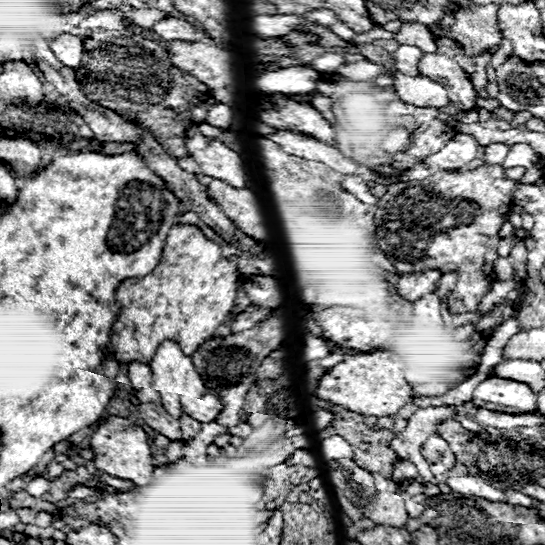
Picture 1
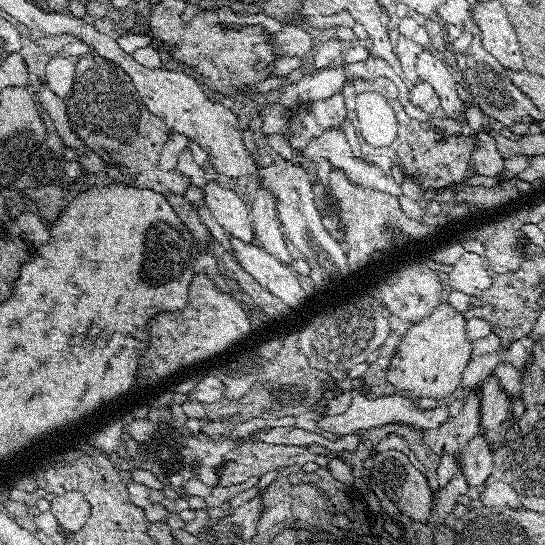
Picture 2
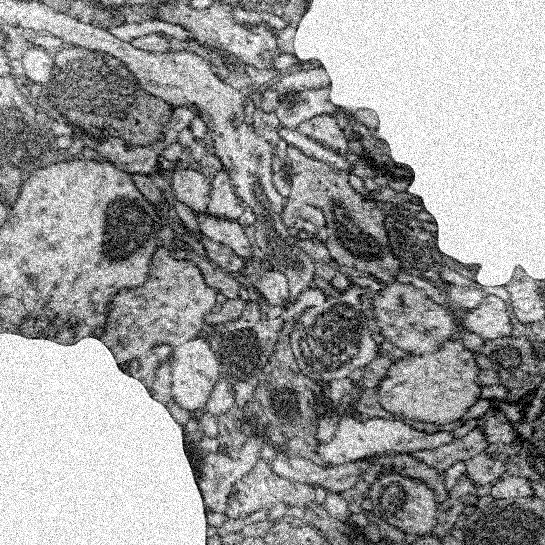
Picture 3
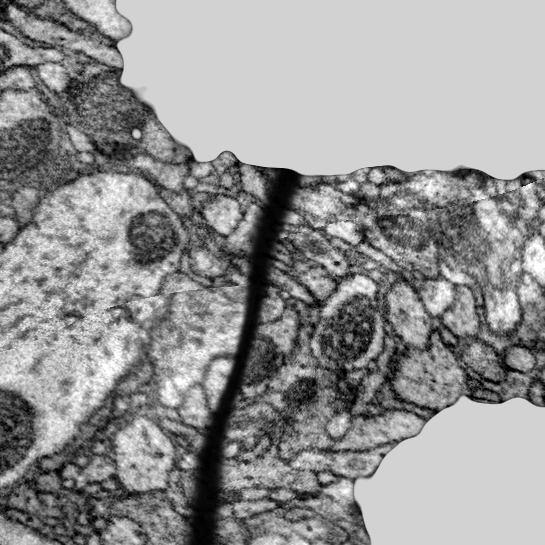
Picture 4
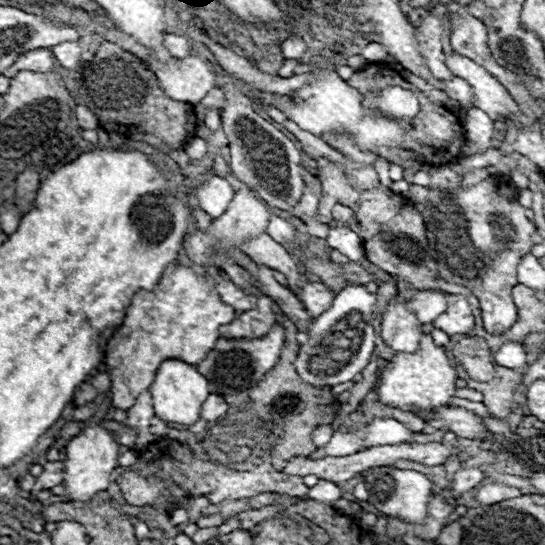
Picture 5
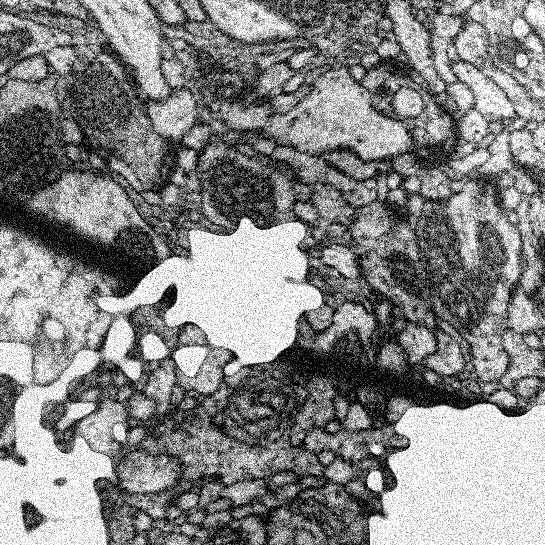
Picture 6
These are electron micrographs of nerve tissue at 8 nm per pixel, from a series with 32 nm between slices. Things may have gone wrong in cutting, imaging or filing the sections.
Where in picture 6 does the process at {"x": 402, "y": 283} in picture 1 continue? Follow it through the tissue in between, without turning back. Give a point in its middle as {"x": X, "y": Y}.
{"x": 414, "y": 342}

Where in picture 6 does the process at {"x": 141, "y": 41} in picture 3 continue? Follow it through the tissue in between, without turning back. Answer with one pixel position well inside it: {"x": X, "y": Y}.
{"x": 174, "y": 72}

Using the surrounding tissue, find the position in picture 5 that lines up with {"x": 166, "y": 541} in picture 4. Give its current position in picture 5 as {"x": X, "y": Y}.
{"x": 106, "y": 539}

